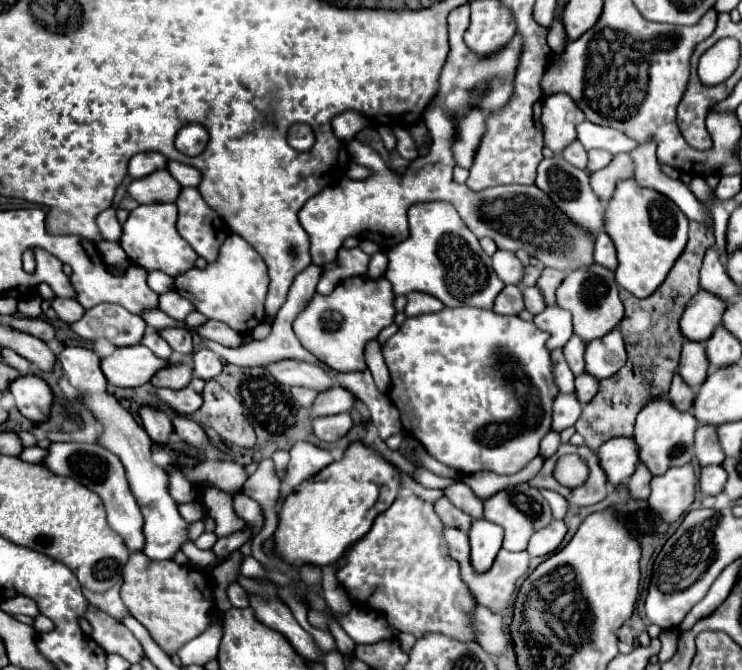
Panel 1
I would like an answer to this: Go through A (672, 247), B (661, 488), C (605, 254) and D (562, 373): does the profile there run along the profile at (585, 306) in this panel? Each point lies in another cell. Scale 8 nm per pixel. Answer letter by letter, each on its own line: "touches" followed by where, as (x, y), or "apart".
A: touches (614, 278)
B: apart
C: touches (603, 266)
D: apart

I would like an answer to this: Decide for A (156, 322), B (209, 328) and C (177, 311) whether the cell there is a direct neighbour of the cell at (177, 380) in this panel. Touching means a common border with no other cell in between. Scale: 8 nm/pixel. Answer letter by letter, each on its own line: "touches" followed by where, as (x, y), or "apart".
A: apart
B: apart
C: apart

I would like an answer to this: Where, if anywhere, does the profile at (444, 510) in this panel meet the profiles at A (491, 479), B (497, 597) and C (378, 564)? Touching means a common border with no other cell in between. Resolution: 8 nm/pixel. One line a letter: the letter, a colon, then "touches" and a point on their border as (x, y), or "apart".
A: apart
B: touches (456, 528)
C: touches (437, 514)

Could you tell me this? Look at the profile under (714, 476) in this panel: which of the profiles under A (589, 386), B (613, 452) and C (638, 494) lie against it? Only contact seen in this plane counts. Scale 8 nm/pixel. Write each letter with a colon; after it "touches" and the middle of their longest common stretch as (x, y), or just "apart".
A: apart
B: apart
C: apart

